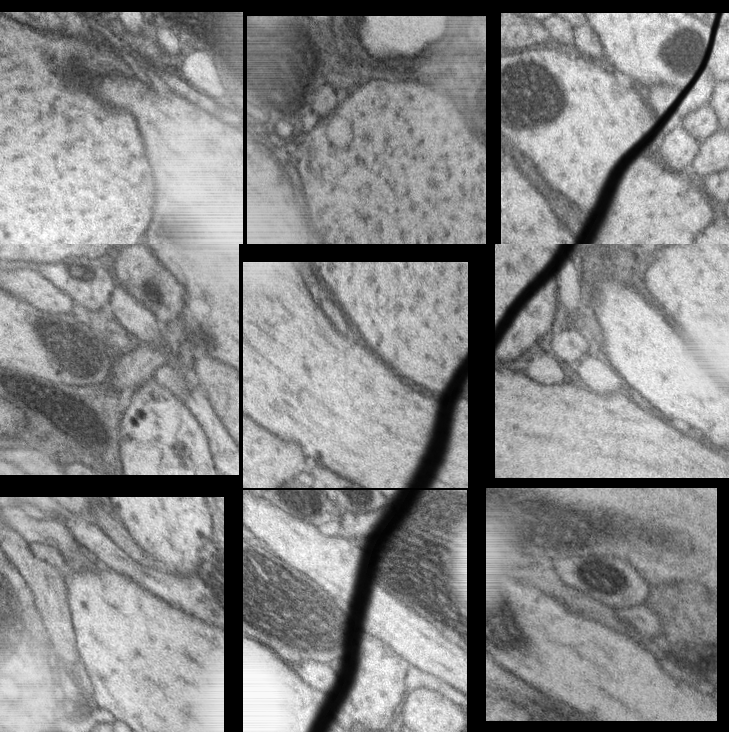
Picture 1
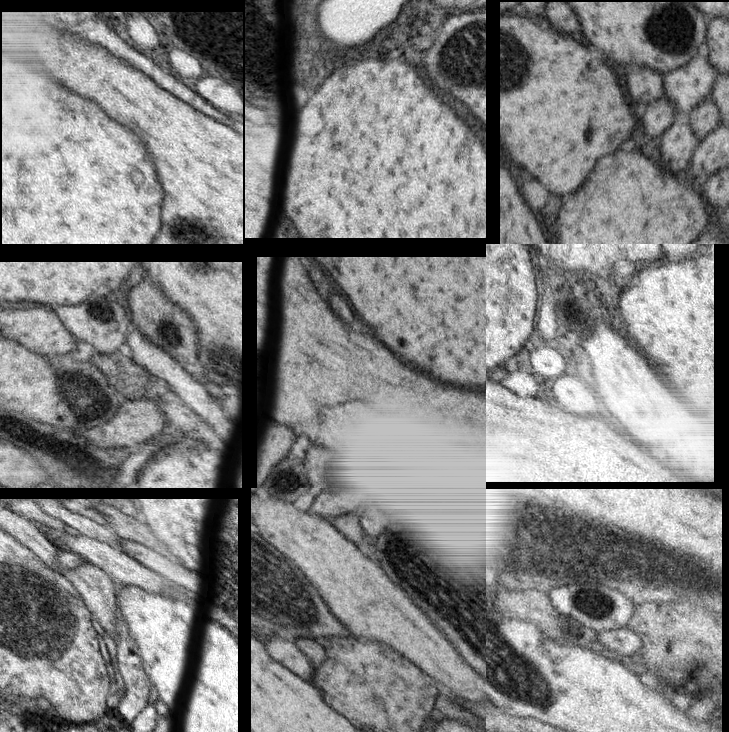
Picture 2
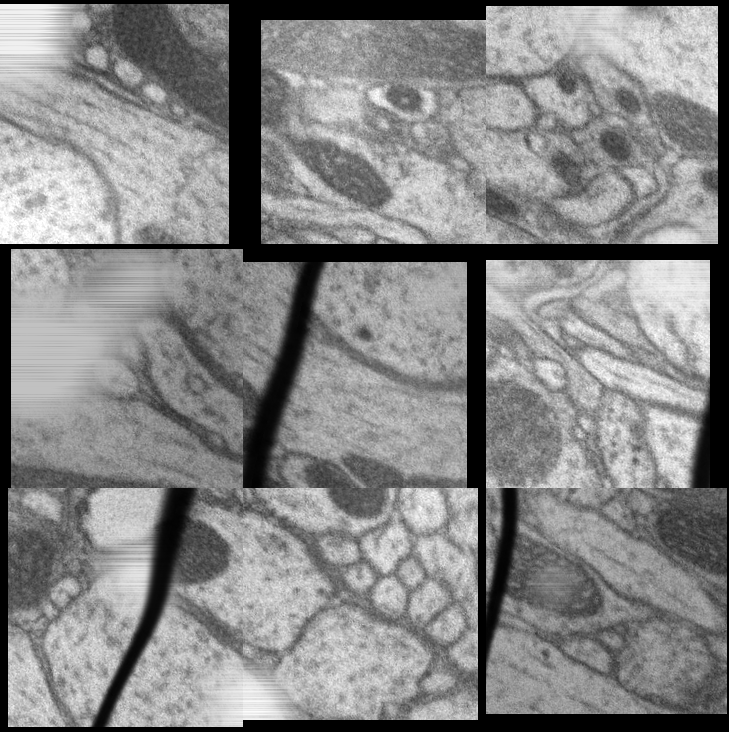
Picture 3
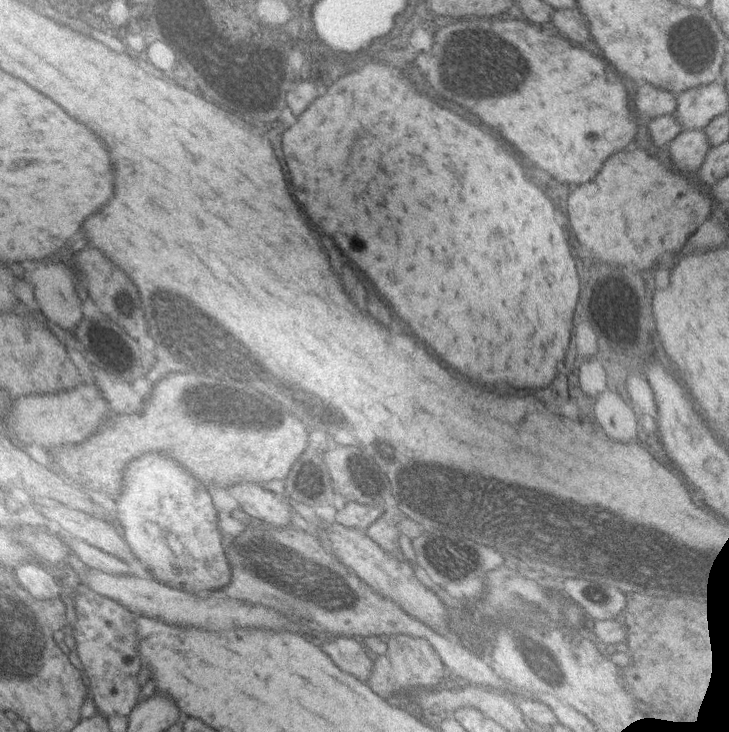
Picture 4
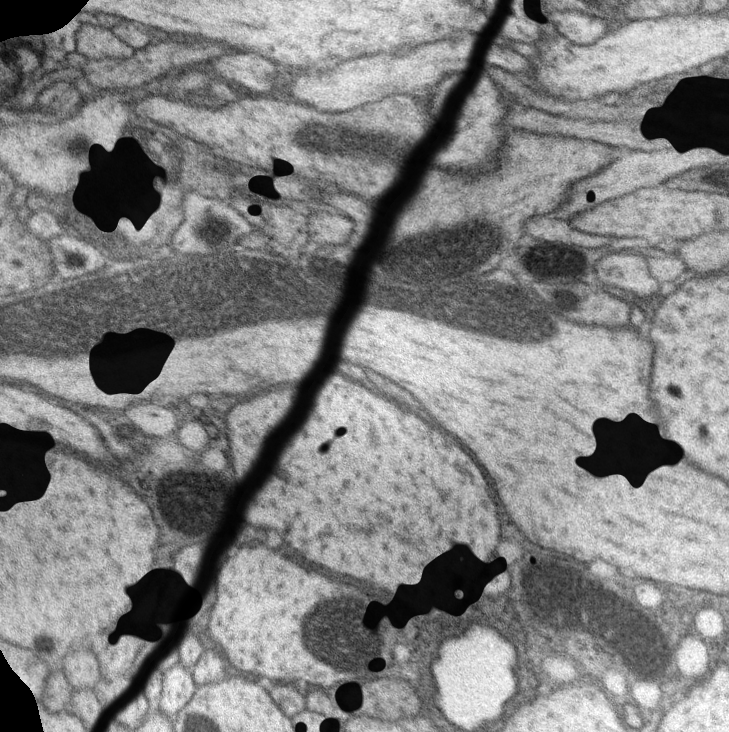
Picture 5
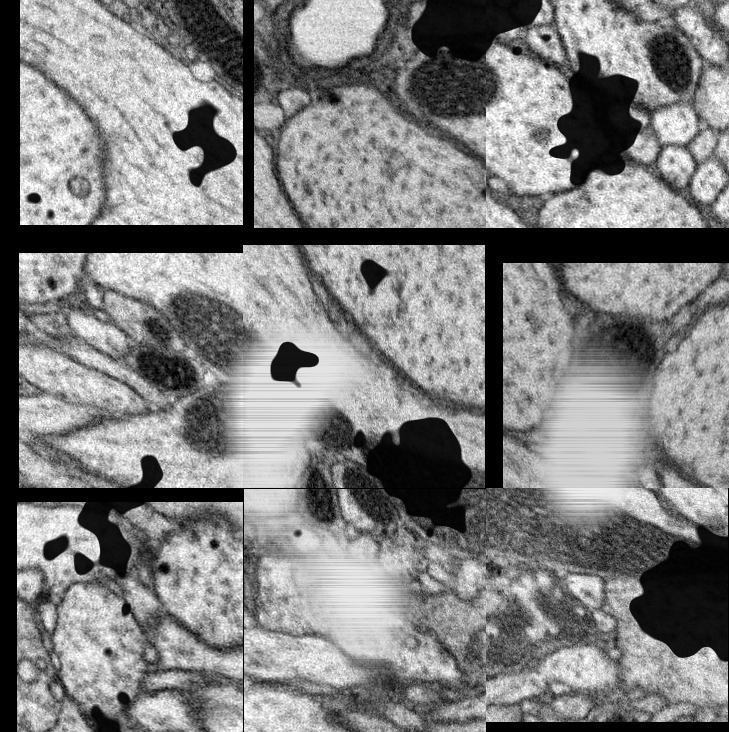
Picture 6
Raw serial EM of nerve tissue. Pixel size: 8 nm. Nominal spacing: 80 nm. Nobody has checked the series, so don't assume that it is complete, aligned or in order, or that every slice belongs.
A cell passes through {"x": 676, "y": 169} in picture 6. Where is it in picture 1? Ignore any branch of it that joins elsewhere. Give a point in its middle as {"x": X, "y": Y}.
{"x": 679, "y": 150}

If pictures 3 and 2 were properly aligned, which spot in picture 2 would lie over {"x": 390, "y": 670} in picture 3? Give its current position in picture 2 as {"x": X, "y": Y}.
{"x": 654, "y": 238}

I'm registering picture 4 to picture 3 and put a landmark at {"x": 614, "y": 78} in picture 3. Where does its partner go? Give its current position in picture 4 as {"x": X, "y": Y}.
{"x": 117, "y": 272}

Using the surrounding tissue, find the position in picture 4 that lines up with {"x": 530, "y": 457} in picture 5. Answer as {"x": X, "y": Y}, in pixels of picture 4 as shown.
{"x": 234, "y": 194}

